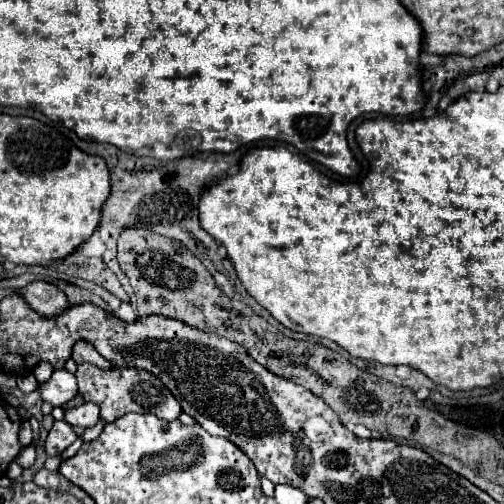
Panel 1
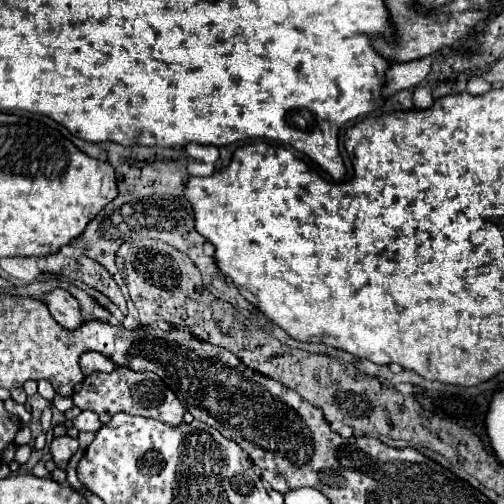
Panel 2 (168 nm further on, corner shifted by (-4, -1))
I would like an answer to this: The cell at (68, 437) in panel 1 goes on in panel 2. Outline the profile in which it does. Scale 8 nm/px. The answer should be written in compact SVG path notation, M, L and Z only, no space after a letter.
M68 435L56 437L50 445L50 451L52 451L52 461L56 463L56 467L66 469L70 457L78 451L78 439L72 439Z

